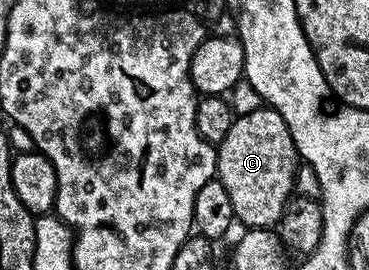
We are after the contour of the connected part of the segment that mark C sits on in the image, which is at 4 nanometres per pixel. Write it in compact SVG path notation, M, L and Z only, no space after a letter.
M269 108L239 113L228 136L217 143L216 181L228 188L232 212L243 227L273 227L282 221L294 190L294 169L300 166L298 150L284 124L284 116Z

